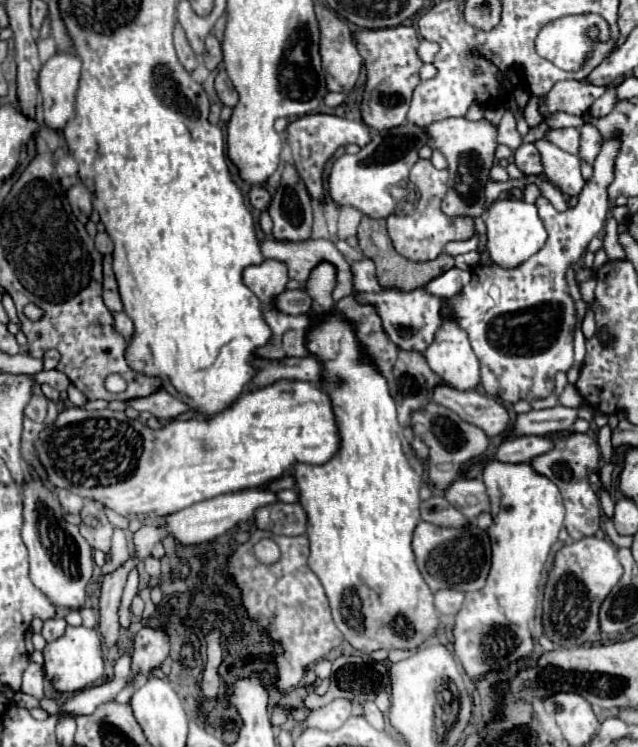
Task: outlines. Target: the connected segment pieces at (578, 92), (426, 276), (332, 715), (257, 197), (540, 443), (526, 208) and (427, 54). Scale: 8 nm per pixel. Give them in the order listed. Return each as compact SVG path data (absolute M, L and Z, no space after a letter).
M558 81L552 87L552 91L548 93L546 105L542 107L542 111L546 115L564 111L564 113L582 117L586 113L586 109L590 107L590 103L594 99L598 99L604 91L606 91L606 87L592 85L586 81Z
M362 217L362 223L360 223L360 227L358 227L358 241L360 241L362 253L376 263L376 275L378 275L378 281L380 281L382 287L388 287L388 289L394 287L394 289L398 289L398 291L402 291L402 293L408 293L408 291L414 291L414 289L424 287L430 279L436 279L438 275L442 275L442 271L450 271L450 267L454 267L454 257L450 257L450 255L446 255L446 253L442 253L442 255L440 255L438 259L434 259L434 261L412 263L412 261L408 261L406 257L398 255L392 245L388 245L386 249L380 249L380 247L374 245L374 241L370 239L370 235L372 235L374 231L380 231L380 229L384 229L384 221L382 221L382 219Z
M334 699L332 703L320 707L320 709L312 709L310 715L304 721L304 727L316 727L322 731L334 731L338 727L342 727L342 723L350 717L354 701L348 699Z
M252 187L250 189L250 203L252 207L256 207L258 211L266 211L270 207L270 193L264 187Z
M518 437L514 441L500 443L492 459L498 459L502 463L526 463L528 459L546 453L550 449L552 441L548 437Z
M502 197L492 203L486 211L486 229L488 229L488 253L490 259L500 267L516 267L538 253L546 243L546 227L538 215L538 207L534 203L526 203L524 199Z
M422 39L420 41L420 47L418 47L418 57L422 59L422 63L432 63L436 51L438 51L438 45L436 43L430 43L430 41Z

